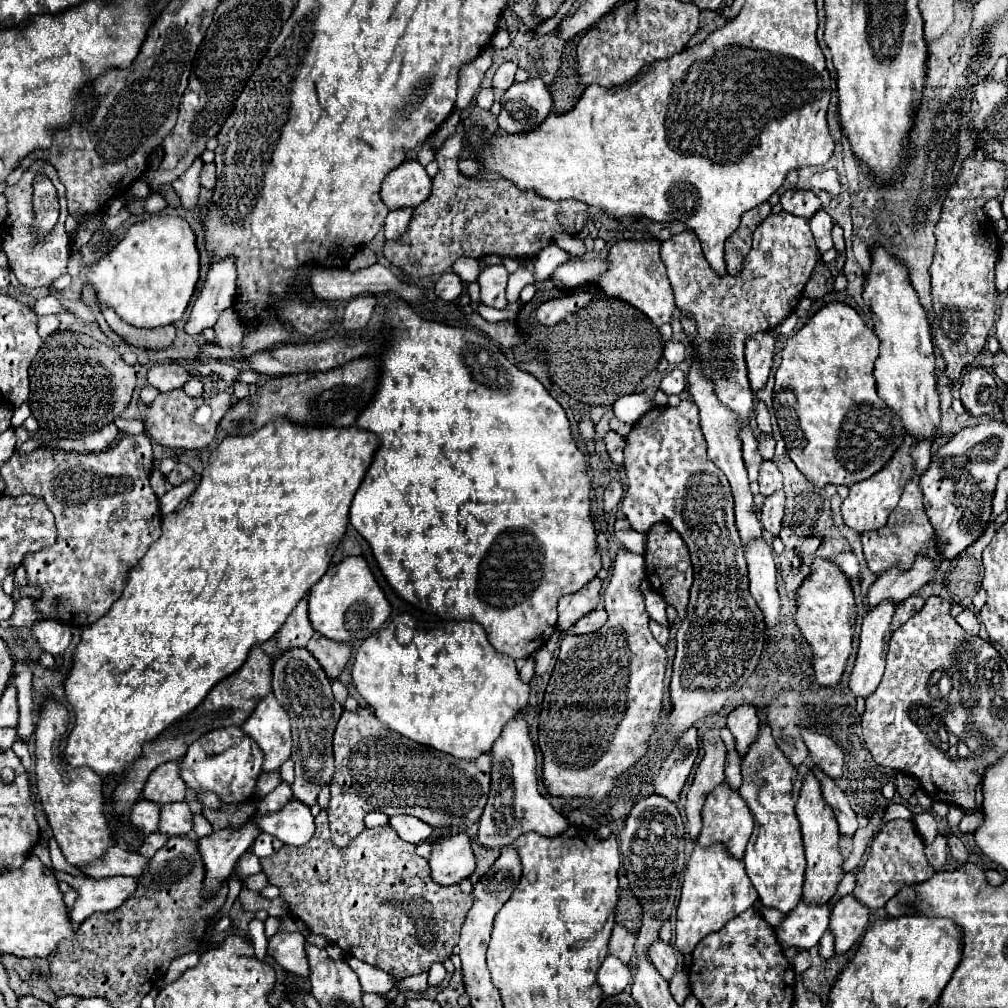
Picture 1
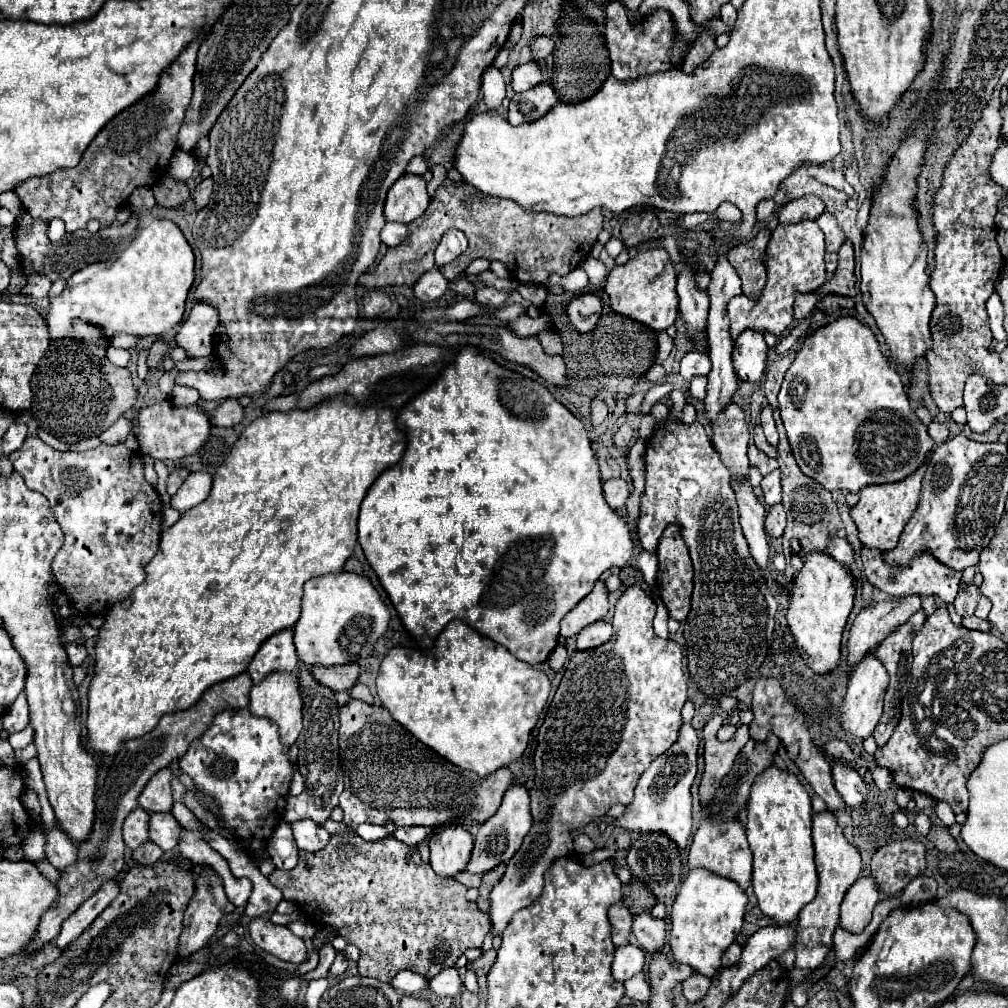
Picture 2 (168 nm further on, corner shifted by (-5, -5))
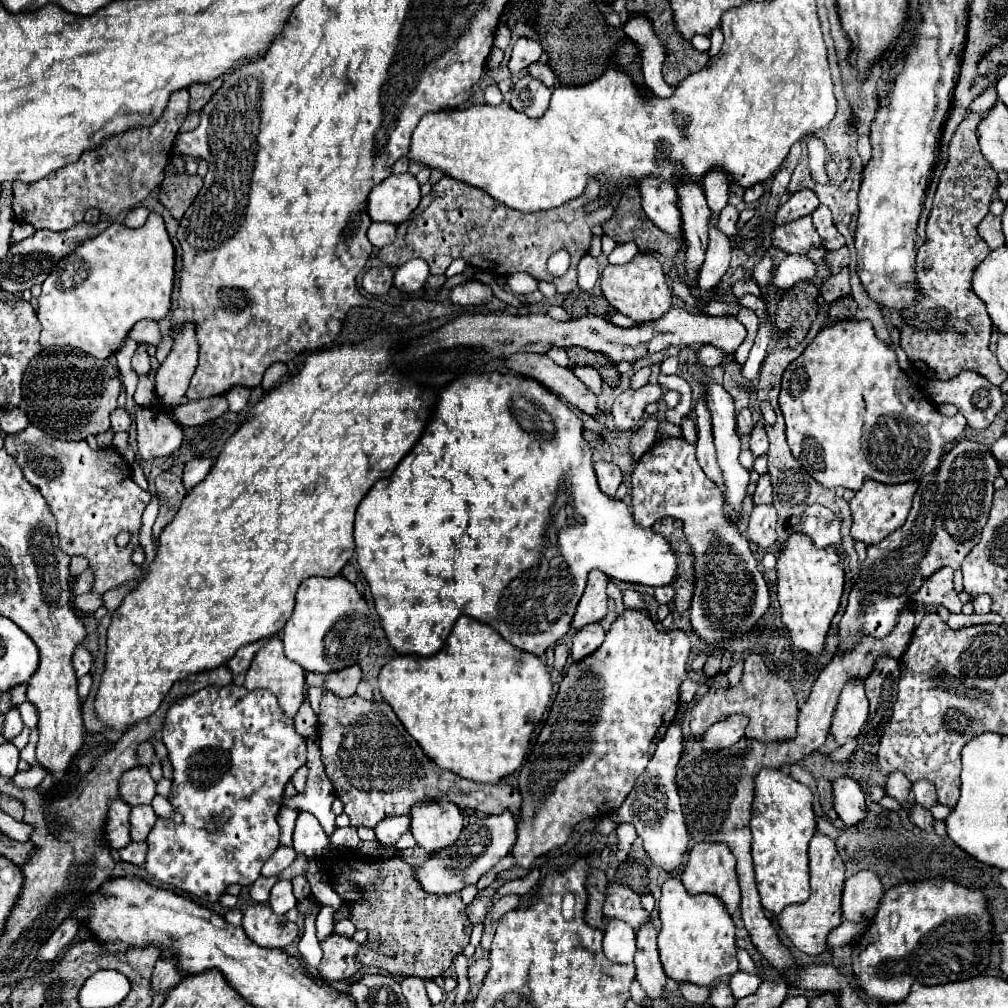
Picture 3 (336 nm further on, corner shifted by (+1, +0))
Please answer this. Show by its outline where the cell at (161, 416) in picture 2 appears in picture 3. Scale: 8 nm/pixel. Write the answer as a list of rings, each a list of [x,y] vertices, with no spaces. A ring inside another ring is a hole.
[[[160,407],[136,409],[136,441],[140,461],[166,457],[182,443],[182,427],[176,425]]]

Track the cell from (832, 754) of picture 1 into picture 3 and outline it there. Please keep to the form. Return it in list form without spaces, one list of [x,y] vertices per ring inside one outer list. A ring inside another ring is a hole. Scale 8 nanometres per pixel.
[[[844,775],[834,781],[834,809],[846,827],[860,825],[868,815],[866,793],[858,787],[856,781]]]

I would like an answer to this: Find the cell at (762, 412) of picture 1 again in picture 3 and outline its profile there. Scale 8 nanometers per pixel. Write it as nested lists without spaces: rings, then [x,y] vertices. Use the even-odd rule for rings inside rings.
[[[758,421],[750,433],[750,451],[756,457],[764,455],[768,451],[768,437],[766,437],[766,431],[764,431],[764,423]]]

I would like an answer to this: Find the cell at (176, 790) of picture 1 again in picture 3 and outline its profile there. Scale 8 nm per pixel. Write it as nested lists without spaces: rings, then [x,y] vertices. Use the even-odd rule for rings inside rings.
[[[138,765],[138,767],[130,769],[130,771],[126,771],[120,777],[118,793],[130,807],[142,805],[142,803],[152,803],[152,799],[156,795],[156,783],[150,777],[148,767]]]

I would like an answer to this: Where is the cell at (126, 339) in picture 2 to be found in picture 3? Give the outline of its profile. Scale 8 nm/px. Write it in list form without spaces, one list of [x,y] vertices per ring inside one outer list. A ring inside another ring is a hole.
[[[138,321],[134,327],[132,327],[132,331],[130,331],[130,335],[128,337],[132,337],[134,341],[146,341],[146,343],[152,343],[152,345],[158,345],[160,343],[160,329],[158,329],[158,323],[156,321]]]

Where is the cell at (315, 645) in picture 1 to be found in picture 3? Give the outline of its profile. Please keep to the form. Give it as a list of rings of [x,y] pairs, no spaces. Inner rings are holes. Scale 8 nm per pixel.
[[[358,665],[346,667],[346,669],[336,671],[336,673],[328,673],[328,675],[306,673],[306,685],[308,687],[320,687],[320,689],[332,691],[338,697],[354,695],[360,679],[362,679],[362,671]]]

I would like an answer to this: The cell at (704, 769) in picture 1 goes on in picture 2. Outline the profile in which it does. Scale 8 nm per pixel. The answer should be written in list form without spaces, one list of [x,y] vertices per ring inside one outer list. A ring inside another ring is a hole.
[[[714,716],[706,726],[704,726],[704,762],[706,762],[706,770],[702,776],[702,784],[700,784],[700,806],[708,806],[708,802],[716,796],[720,782],[730,774],[734,760],[738,756],[738,752],[746,746],[746,742],[750,740],[748,734],[748,726],[738,726],[736,734],[728,740],[728,742],[720,742],[716,738],[718,728],[722,726],[724,718],[722,716]]]

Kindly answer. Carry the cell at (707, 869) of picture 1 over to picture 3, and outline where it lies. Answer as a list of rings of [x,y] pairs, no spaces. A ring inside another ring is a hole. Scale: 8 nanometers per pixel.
[[[668,879],[662,885],[660,897],[660,921],[658,949],[664,973],[676,983],[712,985],[722,975],[734,975],[738,971],[736,945],[734,945],[734,921],[730,919],[724,903],[712,895],[688,895],[680,879]]]

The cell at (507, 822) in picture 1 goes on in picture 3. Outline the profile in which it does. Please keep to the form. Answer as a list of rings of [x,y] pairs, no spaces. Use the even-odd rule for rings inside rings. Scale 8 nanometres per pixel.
[[[504,811],[502,815],[490,815],[480,819],[474,825],[462,829],[462,837],[438,853],[428,853],[428,861],[414,865],[414,877],[422,883],[422,889],[432,895],[452,895],[460,893],[466,885],[476,885],[478,879],[488,873],[502,857],[506,857],[516,843],[516,821],[512,813]]]

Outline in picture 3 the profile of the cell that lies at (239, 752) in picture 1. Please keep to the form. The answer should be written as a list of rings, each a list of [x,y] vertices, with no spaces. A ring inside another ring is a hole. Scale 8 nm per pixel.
[[[210,685],[176,701],[166,713],[162,741],[174,767],[170,803],[176,813],[184,815],[184,823],[176,825],[172,817],[158,817],[146,839],[148,855],[144,869],[162,883],[184,889],[206,903],[216,903],[228,885],[252,885],[260,877],[264,861],[278,849],[280,827],[276,815],[282,807],[284,785],[306,763],[306,741],[296,733],[294,719],[282,713],[274,693],[266,689],[248,691],[238,685]]]

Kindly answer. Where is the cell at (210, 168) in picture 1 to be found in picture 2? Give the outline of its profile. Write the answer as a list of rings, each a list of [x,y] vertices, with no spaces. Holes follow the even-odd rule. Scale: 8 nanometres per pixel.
[[[204,178],[204,180],[196,186],[196,190],[194,190],[194,194],[192,194],[192,198],[194,198],[198,210],[208,204],[210,194],[212,194],[212,178]]]

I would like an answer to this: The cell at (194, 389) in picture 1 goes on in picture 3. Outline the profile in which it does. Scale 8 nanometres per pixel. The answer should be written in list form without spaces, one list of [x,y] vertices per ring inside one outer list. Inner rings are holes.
[[[186,325],[182,331],[172,333],[174,347],[156,371],[156,393],[166,407],[184,401],[188,383],[198,365],[198,343],[194,337],[194,325]]]

